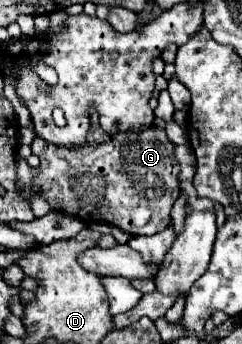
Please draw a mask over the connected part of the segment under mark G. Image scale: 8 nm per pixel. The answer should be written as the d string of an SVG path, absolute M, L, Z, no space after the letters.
M93 126L87 146L79 150L67 150L41 138L33 140L31 150L41 158L37 174L22 158L16 164L17 188L27 202L33 200L33 186L37 186L53 210L77 214L85 224L115 224L131 236L155 234L169 224L171 206L181 188L177 184L179 166L173 158L173 144L167 140L165 130L145 128L141 132L107 136L99 126Z

